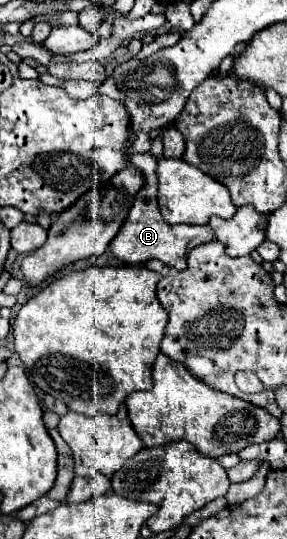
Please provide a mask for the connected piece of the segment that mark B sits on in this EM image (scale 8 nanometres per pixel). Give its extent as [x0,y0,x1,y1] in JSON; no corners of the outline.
[110,152,214,270]

